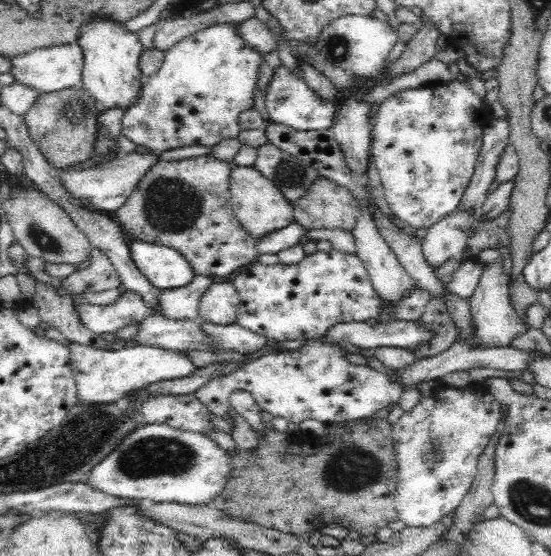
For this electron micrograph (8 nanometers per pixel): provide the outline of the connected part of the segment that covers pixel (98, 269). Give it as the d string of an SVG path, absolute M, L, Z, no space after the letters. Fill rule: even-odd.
M95 249L92 253L90 266L82 271L74 271L55 285L59 295L70 297L85 292L102 292L118 288L121 284L117 270L107 254Z

